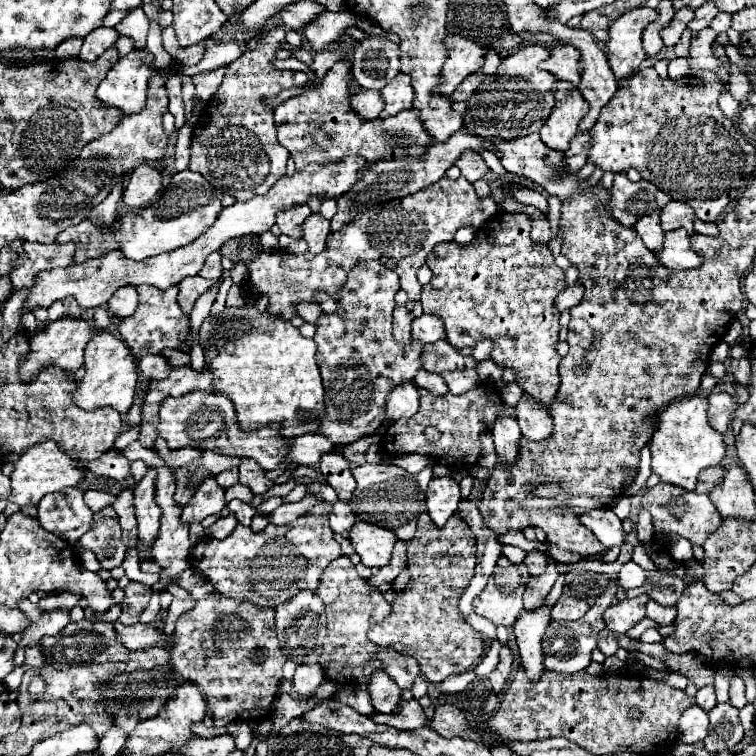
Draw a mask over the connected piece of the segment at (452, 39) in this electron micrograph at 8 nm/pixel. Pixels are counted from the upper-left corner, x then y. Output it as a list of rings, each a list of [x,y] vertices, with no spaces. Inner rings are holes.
[[[445,36],[445,46],[447,60],[441,68],[441,82],[431,92],[449,98],[469,74],[477,72],[483,66],[483,54],[487,52],[487,48],[463,36]]]

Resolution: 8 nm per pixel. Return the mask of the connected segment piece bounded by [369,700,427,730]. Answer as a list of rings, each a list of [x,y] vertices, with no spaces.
[[[409,700],[409,702],[401,702],[399,704],[399,712],[397,714],[371,714],[371,720],[375,720],[377,724],[385,724],[391,726],[395,730],[413,730],[425,724],[425,714],[423,708],[419,706],[417,700]]]

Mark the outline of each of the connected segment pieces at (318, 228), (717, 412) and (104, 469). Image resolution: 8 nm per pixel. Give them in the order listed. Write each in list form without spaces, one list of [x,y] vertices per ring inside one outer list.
[[[311,214],[303,226],[303,240],[309,244],[309,252],[319,254],[321,250],[325,250],[325,240],[329,232],[329,220],[321,214]]]
[[[711,392],[707,396],[707,402],[709,402],[709,410],[707,410],[707,418],[709,418],[709,424],[725,434],[727,428],[729,428],[729,422],[733,418],[733,412],[735,412],[735,400],[733,396],[725,394],[725,392]]]
[[[109,450],[97,460],[79,460],[77,468],[91,472],[93,476],[103,476],[103,478],[113,478],[113,480],[125,480],[129,476],[129,460],[117,452]]]

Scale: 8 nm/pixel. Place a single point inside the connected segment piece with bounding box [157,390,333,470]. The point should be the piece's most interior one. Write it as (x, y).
(202, 420)

